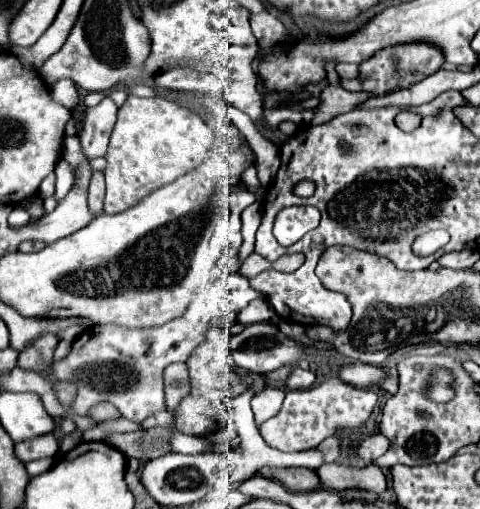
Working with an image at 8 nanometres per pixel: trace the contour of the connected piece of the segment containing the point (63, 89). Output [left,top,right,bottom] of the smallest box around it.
[51,78,80,110]

